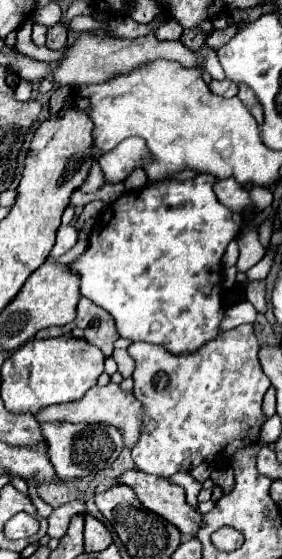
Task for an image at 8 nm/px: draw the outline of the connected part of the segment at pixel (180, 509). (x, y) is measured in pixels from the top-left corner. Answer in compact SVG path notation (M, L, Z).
M126 470L118 476L118 482L130 486L144 508L174 524L184 536L196 536L202 524L202 514L186 504L182 486L172 484L168 478L152 476L140 470Z

